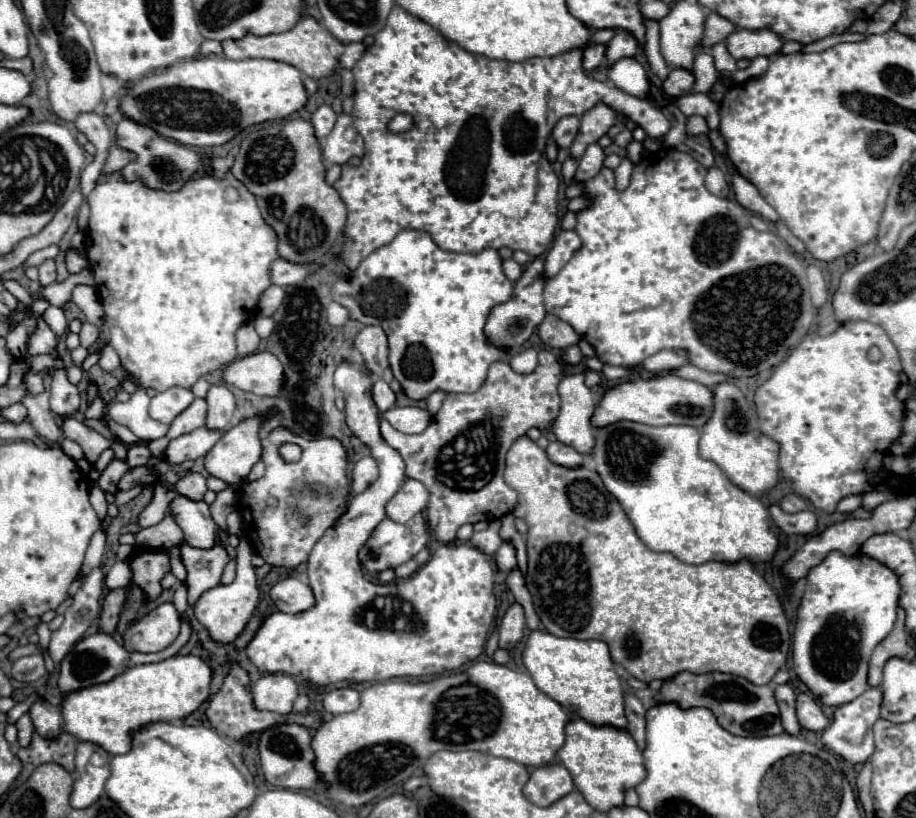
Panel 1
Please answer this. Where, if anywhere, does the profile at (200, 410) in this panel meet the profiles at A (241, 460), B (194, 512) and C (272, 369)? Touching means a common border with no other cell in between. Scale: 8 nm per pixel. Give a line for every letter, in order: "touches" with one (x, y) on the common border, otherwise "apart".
A: apart
B: apart
C: apart

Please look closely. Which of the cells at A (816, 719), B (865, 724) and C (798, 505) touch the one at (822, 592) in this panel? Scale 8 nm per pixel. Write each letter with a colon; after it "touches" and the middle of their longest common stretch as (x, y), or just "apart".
A: touches (817, 700)
B: touches (851, 700)
C: apart

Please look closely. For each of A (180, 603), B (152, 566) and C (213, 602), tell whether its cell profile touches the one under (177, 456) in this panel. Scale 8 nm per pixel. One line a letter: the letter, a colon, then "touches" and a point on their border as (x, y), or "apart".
A: apart
B: apart
C: apart

